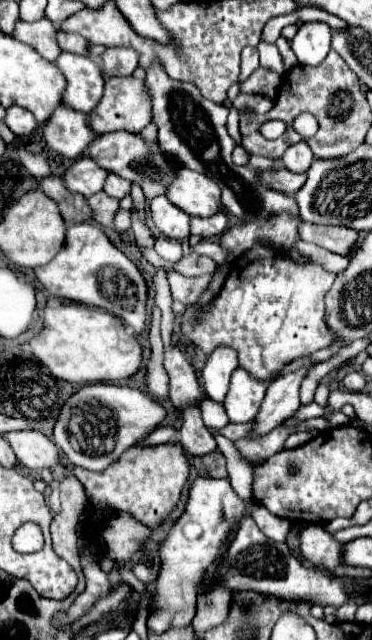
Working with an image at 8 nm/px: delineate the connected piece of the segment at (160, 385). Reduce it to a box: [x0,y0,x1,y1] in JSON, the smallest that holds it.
[146,306,168,402]

